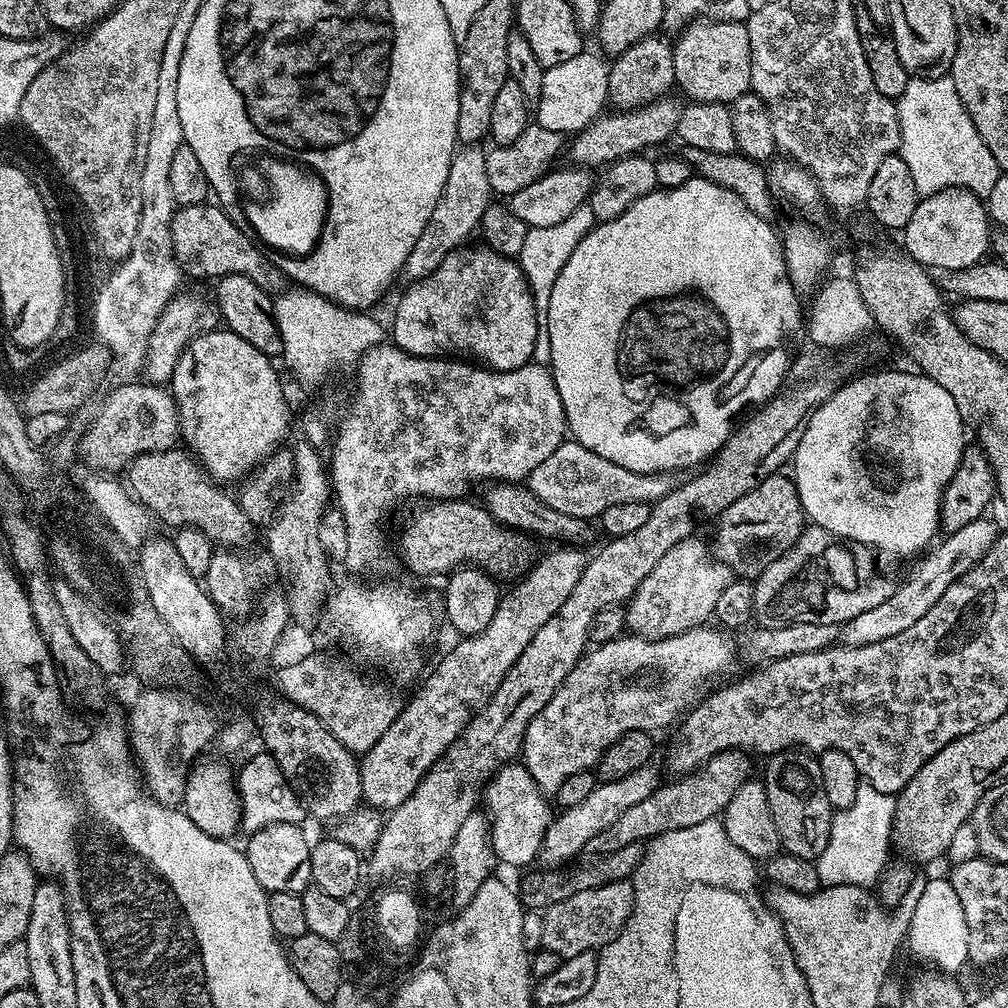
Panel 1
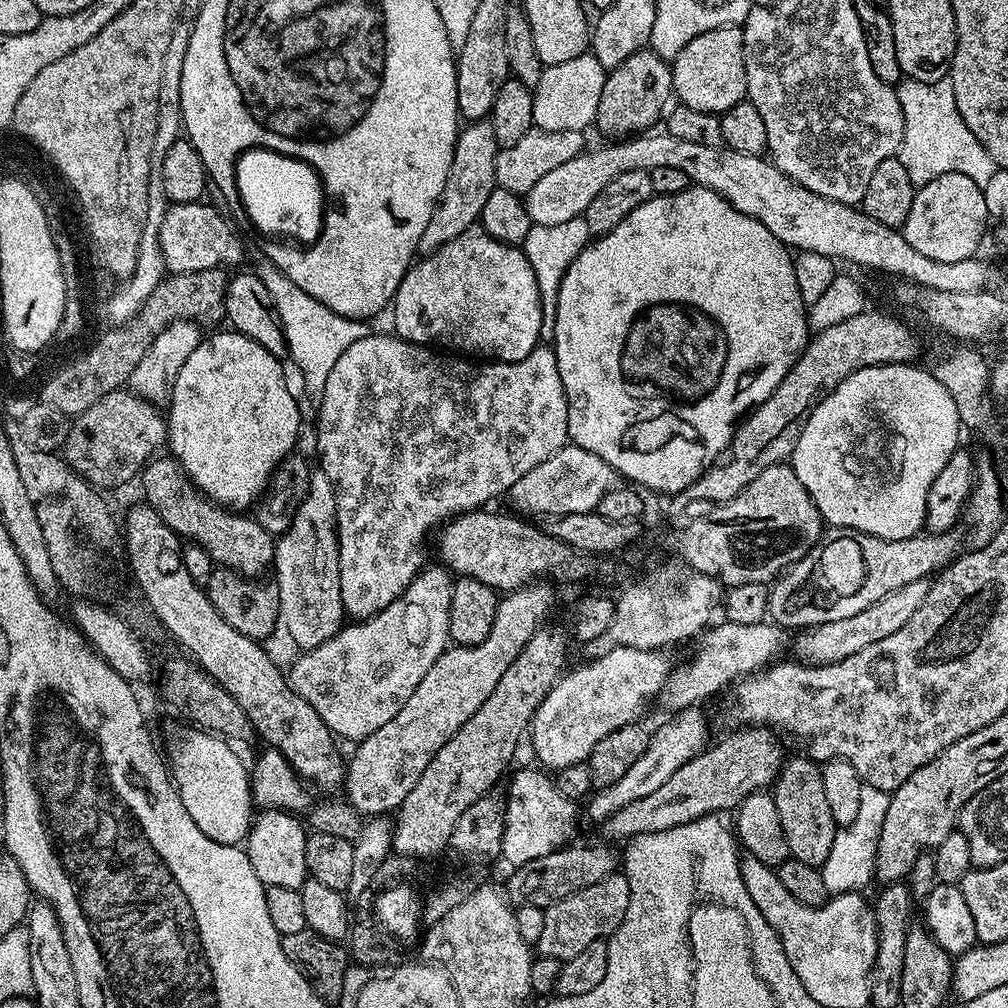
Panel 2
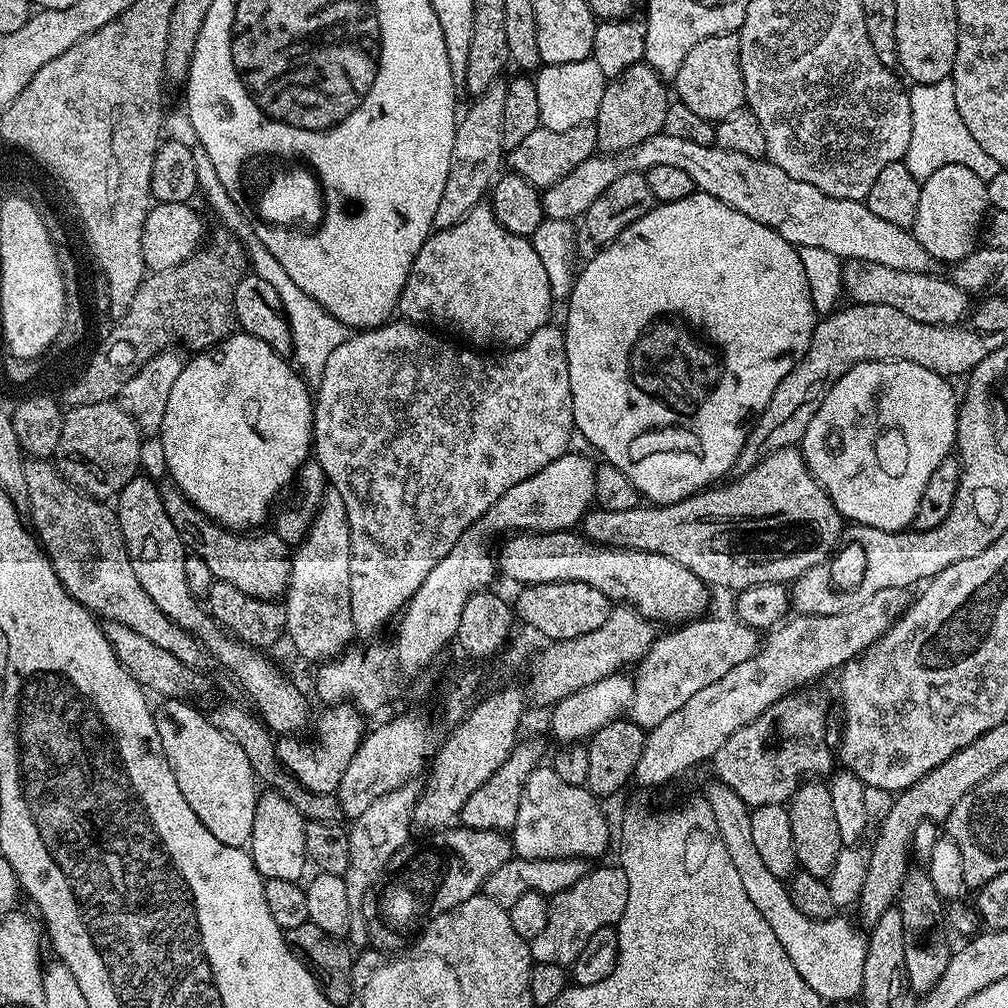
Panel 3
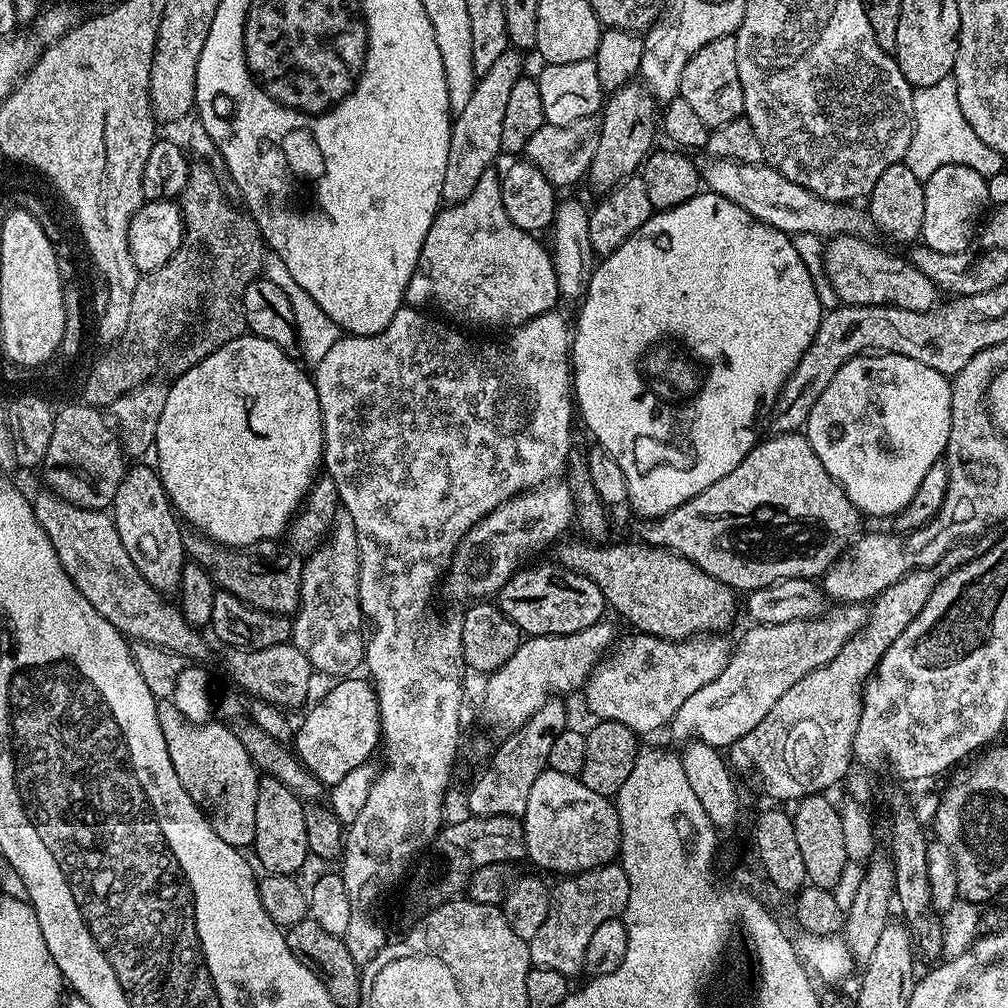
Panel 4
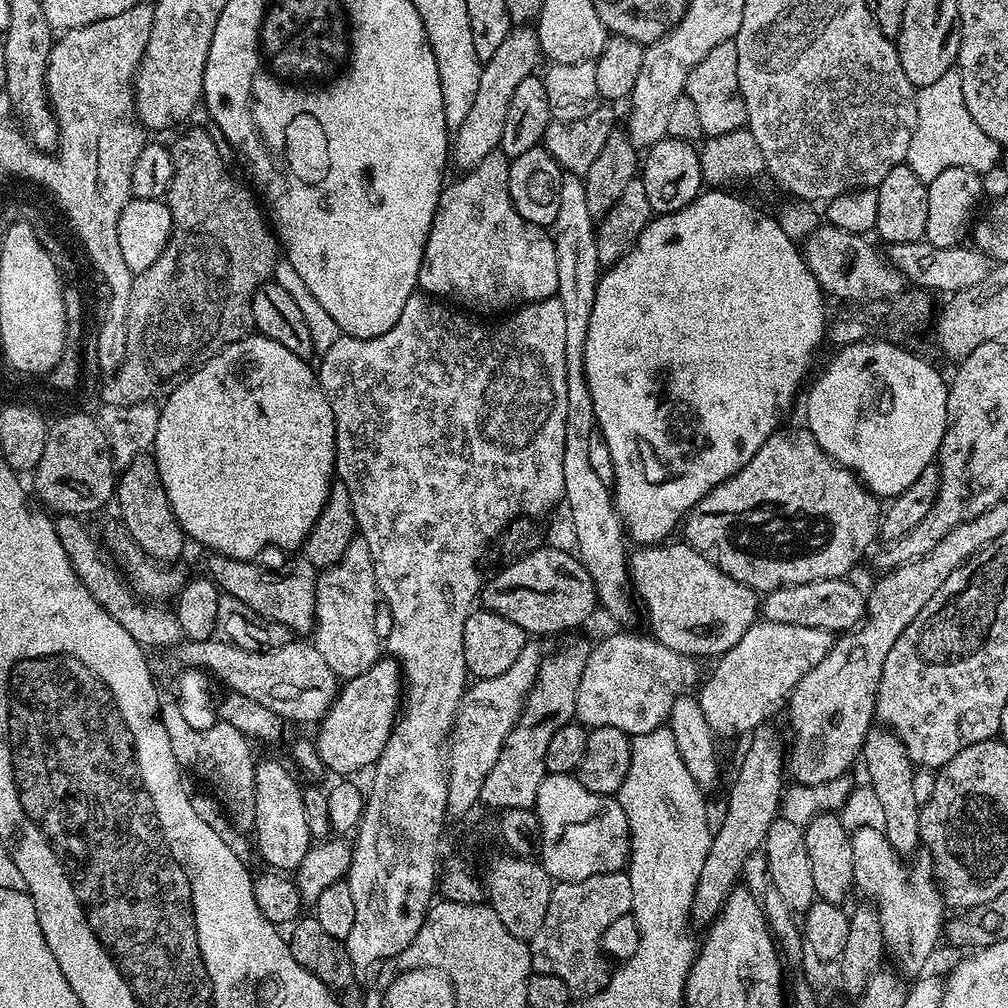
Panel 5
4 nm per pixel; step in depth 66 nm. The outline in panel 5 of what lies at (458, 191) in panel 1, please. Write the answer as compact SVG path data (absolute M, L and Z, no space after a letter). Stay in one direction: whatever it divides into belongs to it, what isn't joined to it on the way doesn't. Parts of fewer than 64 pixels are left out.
M516 26L508 33L506 42L498 46L494 58L483 61L482 78L478 78L478 90L474 103L470 105L470 114L462 118L462 126L454 130L454 143L450 156L460 170L473 168L486 154L497 151L500 147L502 129L506 127L506 114L510 111L510 97L514 89L522 83L522 78L537 71L536 63L541 63L540 43L536 37L535 27Z

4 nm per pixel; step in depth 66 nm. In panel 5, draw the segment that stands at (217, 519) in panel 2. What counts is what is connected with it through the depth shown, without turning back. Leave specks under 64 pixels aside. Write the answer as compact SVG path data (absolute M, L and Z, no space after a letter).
M219 554L207 557L207 575L226 596L246 602L262 618L282 622L293 634L308 634L316 626L316 577L318 570L306 559L288 560L281 568L263 568L256 560L239 560Z

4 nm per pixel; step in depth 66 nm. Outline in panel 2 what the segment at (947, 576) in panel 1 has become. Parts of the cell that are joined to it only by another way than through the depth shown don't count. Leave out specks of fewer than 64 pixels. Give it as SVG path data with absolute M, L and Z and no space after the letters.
M927 579L906 582L906 586L886 594L886 598L878 598L874 606L866 606L866 610L861 610L859 614L842 618L839 622L826 622L814 628L803 629L797 635L800 637L796 640L795 659L805 664L833 664L842 658L850 658L850 654L858 654L858 650L866 650L870 642L882 642L882 638L890 638L890 634L902 630L902 626L906 626L906 622L914 618L918 606L926 602L929 587Z

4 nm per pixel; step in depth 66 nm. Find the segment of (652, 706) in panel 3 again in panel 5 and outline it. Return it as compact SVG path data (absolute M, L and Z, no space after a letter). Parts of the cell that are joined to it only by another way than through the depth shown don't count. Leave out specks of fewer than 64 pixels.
M628 630L616 631L620 632L608 635L589 649L586 666L583 667L582 678L579 680L575 717L587 728L614 726L615 729L621 729L631 737L641 736L661 727L672 712L672 703L687 689L684 687L687 684L697 683L697 661L693 657L683 656L667 649L651 635L638 636L628 633Z

